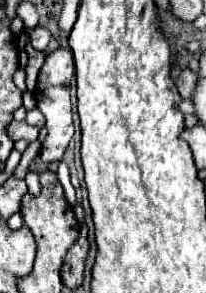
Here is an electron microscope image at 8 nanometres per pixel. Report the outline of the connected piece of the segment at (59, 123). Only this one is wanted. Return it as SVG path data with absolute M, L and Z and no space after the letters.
M56 49L54 53L48 53L44 59L44 65L38 71L36 83L36 101L38 101L38 109L44 113L46 117L46 139L42 141L40 147L40 161L44 163L54 163L60 161L72 135L74 135L74 127L72 127L72 107L70 107L70 79L74 75L74 59L72 53L66 49Z

